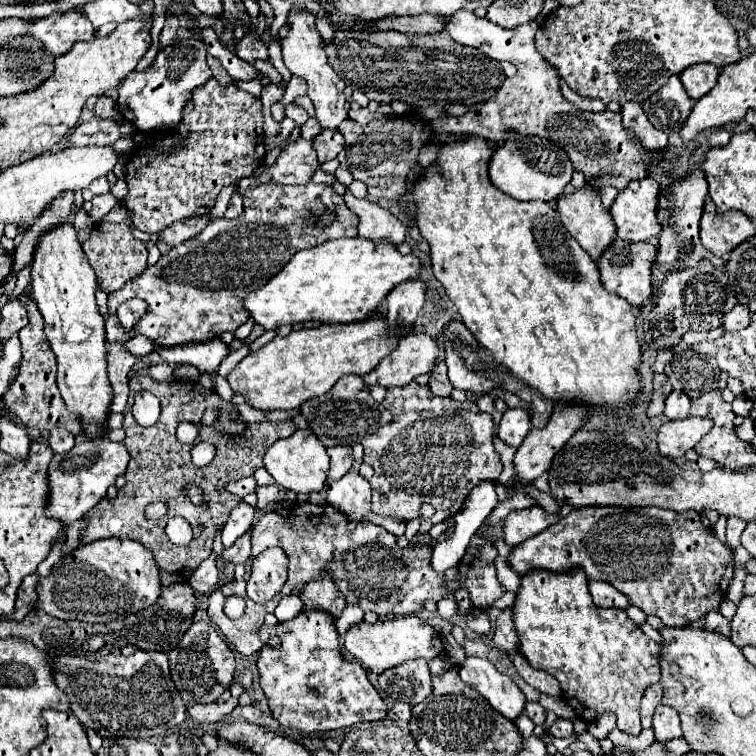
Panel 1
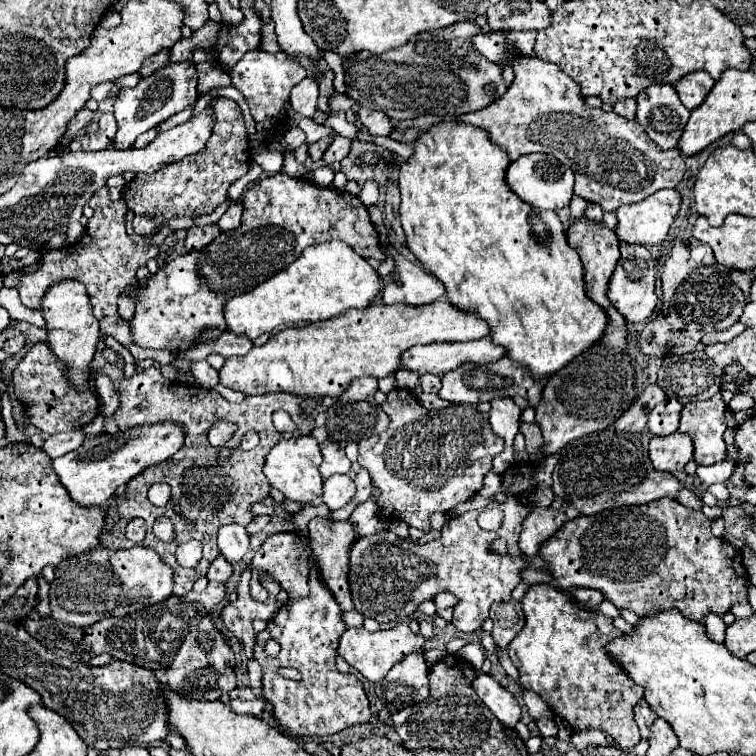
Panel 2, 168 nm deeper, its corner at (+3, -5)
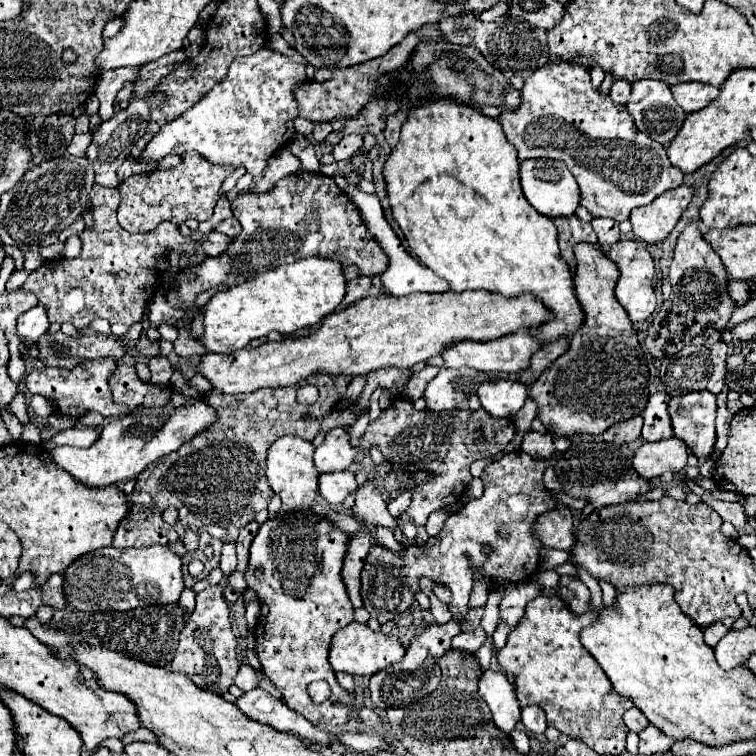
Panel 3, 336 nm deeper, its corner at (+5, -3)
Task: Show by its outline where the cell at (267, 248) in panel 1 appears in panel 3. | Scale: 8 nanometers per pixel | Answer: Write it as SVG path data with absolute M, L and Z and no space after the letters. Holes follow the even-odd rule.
M298 171L292 177L280 179L280 183L276 183L268 195L260 195L260 203L256 201L256 195L240 193L238 201L234 199L232 205L244 205L244 213L236 211L242 223L240 235L230 241L224 255L206 257L188 271L182 271L176 285L166 293L166 301L186 313L180 321L174 323L176 329L182 329L202 311L196 305L196 297L200 293L218 285L234 287L252 281L256 275L298 261L300 257L338 255L346 265L356 265L360 275L380 275L388 267L388 257L370 237L358 207L334 183L332 177L322 173Z

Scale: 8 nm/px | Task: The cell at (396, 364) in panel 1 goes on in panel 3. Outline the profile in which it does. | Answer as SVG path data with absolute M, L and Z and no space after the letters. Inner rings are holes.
M520 329L518 333L510 333L498 339L492 339L488 343L480 343L480 341L460 341L460 343L452 343L452 347L446 347L442 351L442 359L446 367L452 369L460 369L460 367L472 367L472 369L480 369L480 371L506 371L506 373L516 373L528 367L528 359L532 353L536 353L540 349L540 345L536 343L536 339L526 331Z

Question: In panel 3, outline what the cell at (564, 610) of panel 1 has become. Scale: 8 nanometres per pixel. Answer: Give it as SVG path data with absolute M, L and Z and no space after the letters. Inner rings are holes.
M542 593L526 605L526 615L510 631L506 645L498 651L498 661L516 683L520 707L538 705L546 711L548 725L560 733L582 739L600 755L620 755L628 735L622 715L634 703L614 691L602 667L580 643L580 631L596 621L598 613L576 615L558 595Z

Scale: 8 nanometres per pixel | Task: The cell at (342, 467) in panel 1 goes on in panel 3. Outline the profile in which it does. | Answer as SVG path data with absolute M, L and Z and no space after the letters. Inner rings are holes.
M338 427L332 429L324 443L316 447L314 451L314 463L318 473L332 473L332 471L344 471L352 465L356 457L356 449L348 441L348 433Z

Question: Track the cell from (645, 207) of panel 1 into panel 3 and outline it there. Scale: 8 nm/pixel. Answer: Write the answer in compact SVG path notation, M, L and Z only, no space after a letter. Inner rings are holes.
M680 185L672 191L658 195L650 205L638 207L630 215L632 233L644 243L660 243L678 223L682 211L692 199L692 189Z

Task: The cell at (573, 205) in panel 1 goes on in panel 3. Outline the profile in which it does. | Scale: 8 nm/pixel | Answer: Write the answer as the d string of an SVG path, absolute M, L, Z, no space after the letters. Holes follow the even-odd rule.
M576 243L576 271L574 271L574 289L580 305L584 307L586 321L580 331L570 339L570 345L564 355L560 355L528 389L528 395L538 403L538 419L544 423L550 435L570 437L570 435L600 435L614 423L626 421L644 411L648 401L648 367L644 353L632 329L632 321L626 311L614 297L614 285L618 281L618 267L612 263L598 245Z

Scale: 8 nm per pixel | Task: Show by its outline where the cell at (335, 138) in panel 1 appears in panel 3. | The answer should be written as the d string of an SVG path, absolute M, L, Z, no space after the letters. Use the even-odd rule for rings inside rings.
M346 135L346 137L342 137L340 143L334 145L332 155L336 161L342 161L342 159L352 157L360 147L362 147L362 135Z

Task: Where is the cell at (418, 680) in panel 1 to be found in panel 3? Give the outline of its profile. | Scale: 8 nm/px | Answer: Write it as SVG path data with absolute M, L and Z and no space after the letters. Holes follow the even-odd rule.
M448 621L446 625L434 623L434 625L426 627L422 633L418 633L410 641L410 645L406 649L406 657L400 663L394 663L394 665L386 667L384 671L372 675L370 693L372 693L374 705L380 707L380 709L402 707L402 705L410 705L410 703L422 699L424 695L432 693L438 687L438 681L440 681L440 667L436 665L436 661L446 651L450 651L450 641L458 633L460 633L460 625L456 621Z

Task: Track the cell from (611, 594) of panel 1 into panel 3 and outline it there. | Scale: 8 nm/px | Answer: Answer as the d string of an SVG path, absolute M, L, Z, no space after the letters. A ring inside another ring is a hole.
M570 575L560 577L558 595L568 603L568 607L574 613L590 611L590 591L578 577L570 577Z

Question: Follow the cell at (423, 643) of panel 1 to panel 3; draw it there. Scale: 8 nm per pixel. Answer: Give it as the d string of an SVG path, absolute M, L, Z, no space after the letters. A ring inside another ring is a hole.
M352 621L344 629L336 631L332 637L330 645L330 665L334 671L346 671L350 675L362 675L362 677L372 677L374 673L382 671L384 667L404 659L404 645L400 643L398 637L386 637L380 631L372 631L368 625L360 625Z

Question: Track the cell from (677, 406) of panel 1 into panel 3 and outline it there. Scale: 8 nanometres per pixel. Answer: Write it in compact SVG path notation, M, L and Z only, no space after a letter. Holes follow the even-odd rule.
M654 393L648 399L648 405L642 413L644 427L642 427L642 439L644 441L660 441L674 435L668 415L668 395L666 393Z

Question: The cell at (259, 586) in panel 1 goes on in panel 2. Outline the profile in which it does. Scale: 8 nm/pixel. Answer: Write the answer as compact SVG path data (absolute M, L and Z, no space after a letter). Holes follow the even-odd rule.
M276 533L270 535L262 547L254 553L252 561L250 561L250 569L252 569L252 581L250 581L250 593L256 601L266 601L268 591L260 585L260 571L268 571L274 581L280 583L280 587L284 591L288 591L288 601L278 609L278 613L268 621L266 629L262 633L258 633L256 639L256 649L254 649L254 657L260 663L264 677L262 677L262 695L270 701L270 705L274 707L274 717L276 723L280 725L282 731L290 733L290 735L332 735L338 733L346 727L352 727L356 723L366 723L370 719L370 705L368 705L368 697L364 693L362 681L354 675L342 675L336 669L336 649L338 649L338 639L340 635L346 631L346 623L342 621L342 609L336 603L334 595L330 593L330 589L322 583L320 579L320 569L314 561L310 561L312 551L310 551L310 539L302 537L300 533ZM274 639L280 643L280 653L278 657L266 657L264 653L264 645ZM282 667L294 667L302 673L300 681L292 681L292 679L284 679L278 671Z

